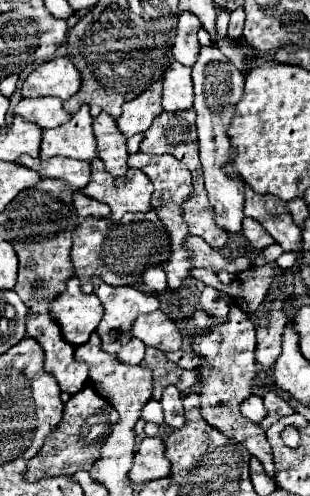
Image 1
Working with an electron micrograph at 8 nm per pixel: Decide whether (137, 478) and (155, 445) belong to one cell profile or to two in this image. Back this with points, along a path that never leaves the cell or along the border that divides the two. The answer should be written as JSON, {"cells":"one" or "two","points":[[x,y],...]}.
{"cells":"one","points":[[150,473]]}

